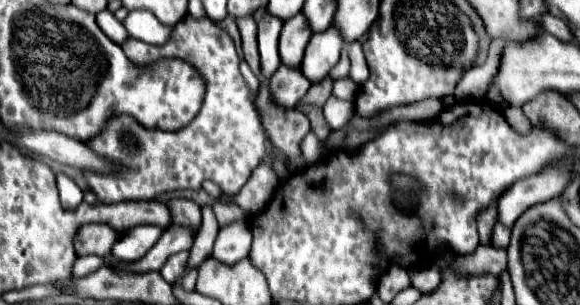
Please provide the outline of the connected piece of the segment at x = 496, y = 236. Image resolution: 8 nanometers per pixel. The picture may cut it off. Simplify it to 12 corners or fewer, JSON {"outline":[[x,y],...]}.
{"outline":[[501,222],[493,228],[493,246],[507,248],[511,228]]}

